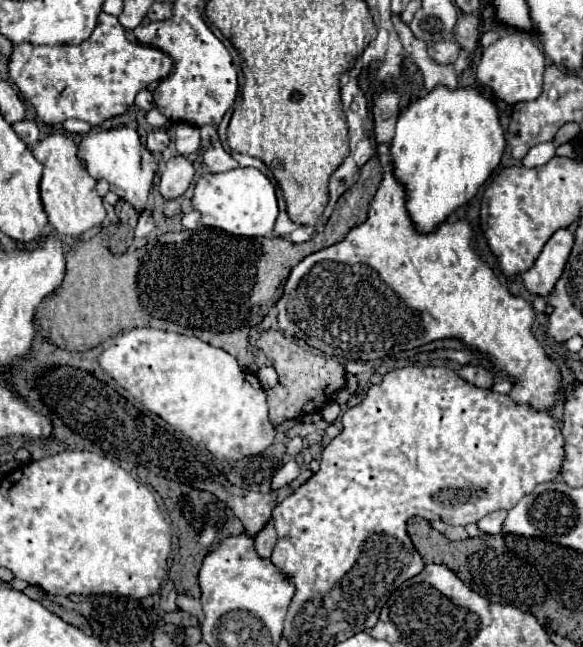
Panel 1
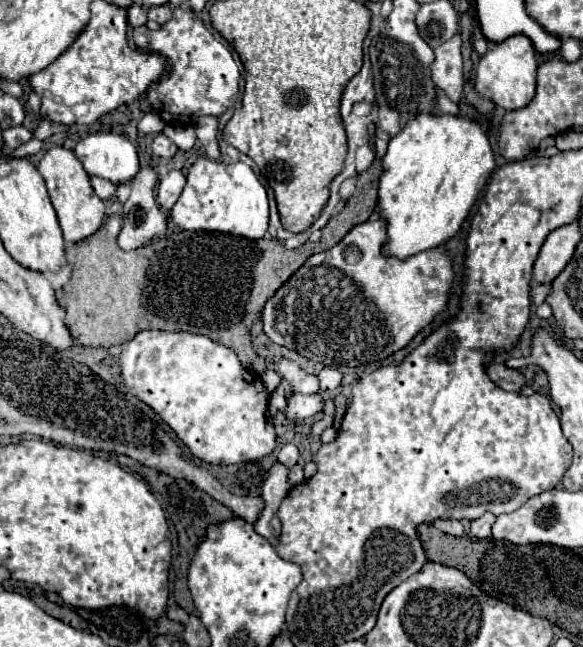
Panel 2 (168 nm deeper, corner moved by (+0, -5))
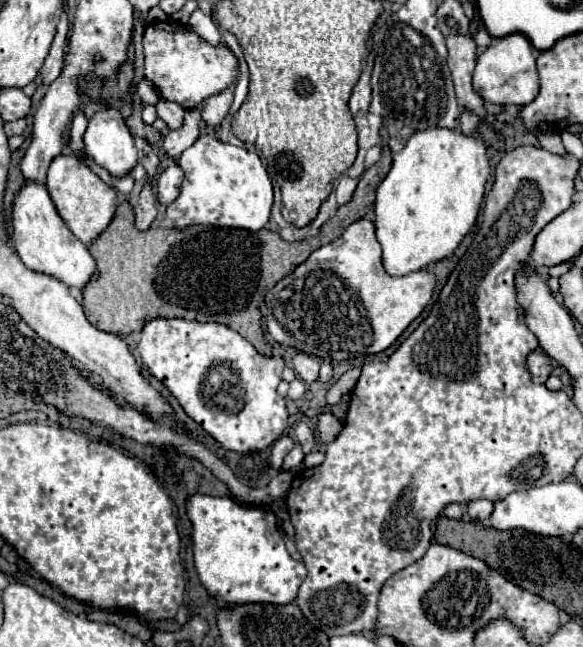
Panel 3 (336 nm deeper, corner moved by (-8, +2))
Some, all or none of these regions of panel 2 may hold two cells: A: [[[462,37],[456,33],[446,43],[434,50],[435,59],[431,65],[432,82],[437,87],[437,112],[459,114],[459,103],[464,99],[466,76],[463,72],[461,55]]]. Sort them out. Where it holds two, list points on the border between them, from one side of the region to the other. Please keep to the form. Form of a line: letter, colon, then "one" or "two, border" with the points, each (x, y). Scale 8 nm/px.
A: two, border (437, 90), (440, 89), (453, 102), (458, 104)

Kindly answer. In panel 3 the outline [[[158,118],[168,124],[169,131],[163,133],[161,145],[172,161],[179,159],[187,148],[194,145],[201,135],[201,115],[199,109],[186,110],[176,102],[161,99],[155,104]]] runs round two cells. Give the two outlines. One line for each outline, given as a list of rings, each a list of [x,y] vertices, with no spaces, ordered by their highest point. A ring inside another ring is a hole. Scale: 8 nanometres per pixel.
[[[161,99],[155,104],[158,118],[164,120],[168,124],[168,129],[180,128],[183,123],[183,116],[185,116],[186,109],[182,108],[176,102],[169,102],[169,100]]]
[[[199,109],[187,110],[180,128],[169,129],[163,133],[161,145],[164,143],[164,150],[168,152],[168,156],[172,156],[172,161],[179,159],[187,148],[194,145],[196,139],[201,135],[200,123]]]

